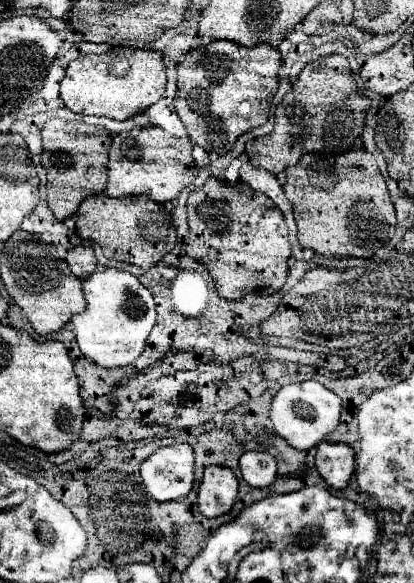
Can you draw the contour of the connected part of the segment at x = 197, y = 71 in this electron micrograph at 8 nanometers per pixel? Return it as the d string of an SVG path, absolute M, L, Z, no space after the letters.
M256 44L254 48L244 48L242 56L244 56L244 60L238 62L236 56L208 54L206 48L200 46L200 48L188 50L184 54L184 60L176 66L176 70L178 70L178 90L174 96L176 112L182 120L182 124L186 126L190 140L208 152L226 154L228 150L232 150L232 146L240 134L244 134L256 126L262 126L268 120L270 102L278 88L278 68L282 64L280 52L278 52L278 48L274 48L270 44Z

